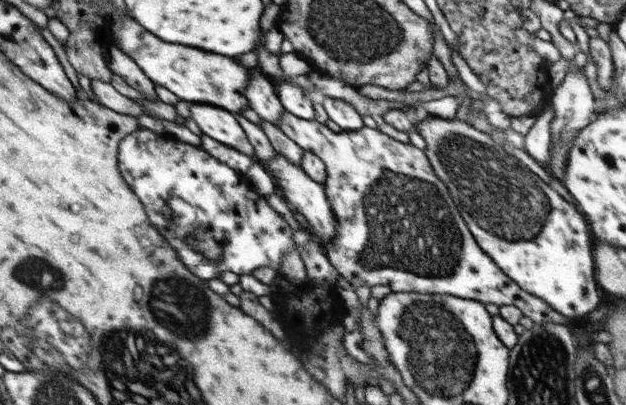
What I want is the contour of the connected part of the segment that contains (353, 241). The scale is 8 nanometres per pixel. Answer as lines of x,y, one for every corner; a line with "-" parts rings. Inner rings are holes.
284,110
283,117
277,121
277,127
286,134
289,139
296,142
301,151
309,151
317,155
325,163
327,170
327,177
325,177
324,190
331,210
335,214
335,226
337,226
337,237
331,239
331,243
321,244
324,254
327,256
329,263
339,274
352,284
355,288
358,286
377,286
389,285
393,292
425,292
425,294
443,294
449,296
465,297
467,300
481,301
483,304
497,304
497,306
516,306
521,312
531,318
537,324
567,324
569,318
557,312
550,304
544,300
537,298
533,293
525,291
520,285
516,283
508,274
506,274
499,265
488,256
480,247
479,242
472,235
468,228
467,222
461,216
460,209
455,206
456,202
452,198
452,194
448,190
448,186
441,180
440,176
433,169
432,162
429,161
428,154
417,148
417,144
404,143
395,140
384,133
380,129
369,128
363,125
358,131
341,131
334,132
327,125
315,121
313,118
303,119
294,116
292,113

